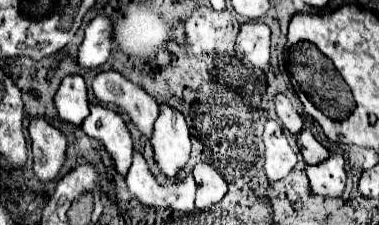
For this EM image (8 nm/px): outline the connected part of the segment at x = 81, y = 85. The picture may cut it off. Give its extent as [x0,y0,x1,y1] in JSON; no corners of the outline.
[55,75,89,127]

